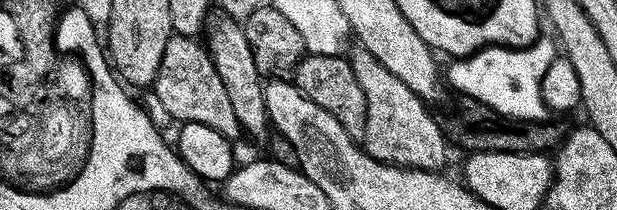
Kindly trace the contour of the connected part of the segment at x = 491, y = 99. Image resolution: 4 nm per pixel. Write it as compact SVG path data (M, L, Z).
M533 43L523 49L510 49L502 45L490 45L486 49L480 49L471 57L461 57L451 62L452 66L446 69L446 81L457 89L457 94L472 97L475 101L481 101L486 107L501 113L503 117L514 117L520 123L540 123L544 116L549 116L550 110L542 99L540 84L542 75L546 75L546 67L558 55L555 44L540 45Z

